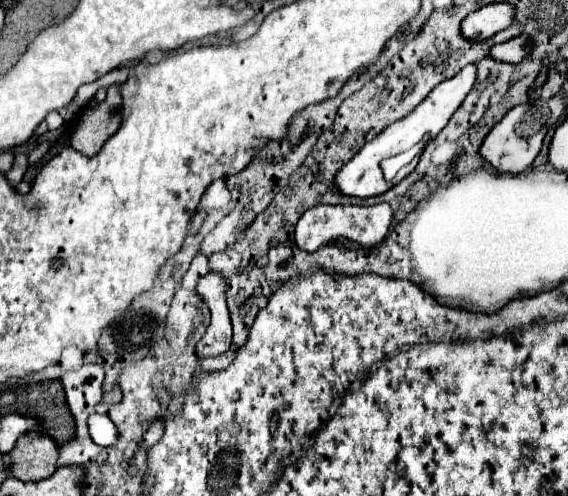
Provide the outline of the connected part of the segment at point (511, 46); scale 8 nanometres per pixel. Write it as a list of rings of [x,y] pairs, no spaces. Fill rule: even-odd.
[[[514,37],[506,43],[500,43],[500,45],[492,45],[488,55],[494,59],[494,61],[500,61],[500,63],[520,63],[526,55],[530,53],[530,41],[526,37]]]

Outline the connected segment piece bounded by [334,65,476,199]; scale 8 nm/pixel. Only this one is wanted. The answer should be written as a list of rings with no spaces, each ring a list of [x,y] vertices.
[[[468,65],[464,67],[456,77],[442,81],[410,115],[406,115],[404,119],[388,125],[380,135],[376,135],[372,141],[368,141],[334,177],[334,187],[338,189],[338,193],[348,195],[348,197],[374,197],[374,195],[382,195],[386,193],[392,185],[384,181],[382,171],[380,171],[380,161],[384,157],[392,157],[398,155],[402,151],[408,151],[410,147],[414,147],[418,141],[422,141],[424,135],[430,135],[430,139],[434,139],[450,121],[450,117],[454,115],[454,111],[462,105],[464,97],[468,95],[468,91],[472,89],[476,81],[476,65]]]

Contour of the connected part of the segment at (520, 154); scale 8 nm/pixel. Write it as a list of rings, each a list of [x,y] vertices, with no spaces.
[[[528,101],[510,109],[504,115],[504,119],[494,125],[494,129],[488,133],[488,137],[480,147],[480,155],[488,163],[492,163],[500,173],[514,173],[514,175],[524,173],[540,155],[544,137],[546,133],[534,133],[534,103]]]

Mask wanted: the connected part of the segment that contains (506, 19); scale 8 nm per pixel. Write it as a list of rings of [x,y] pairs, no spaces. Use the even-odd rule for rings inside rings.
[[[494,3],[486,5],[474,13],[470,13],[462,25],[462,37],[470,41],[486,41],[494,37],[498,31],[506,29],[512,23],[514,17],[514,7],[508,3]]]

